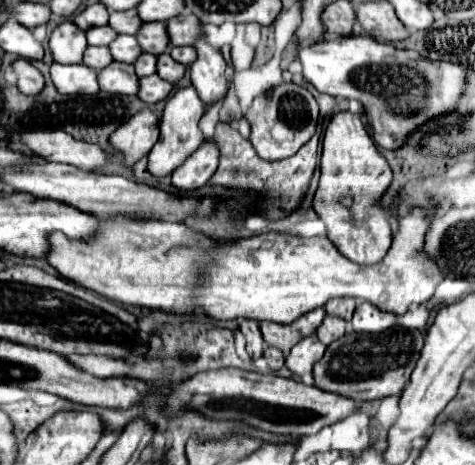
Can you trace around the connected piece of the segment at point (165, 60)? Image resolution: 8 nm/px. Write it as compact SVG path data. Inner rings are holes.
M168 52L158 56L158 66L156 68L158 68L160 78L170 80L170 82L178 82L184 76L184 72L186 72L186 66L184 64L178 64Z

